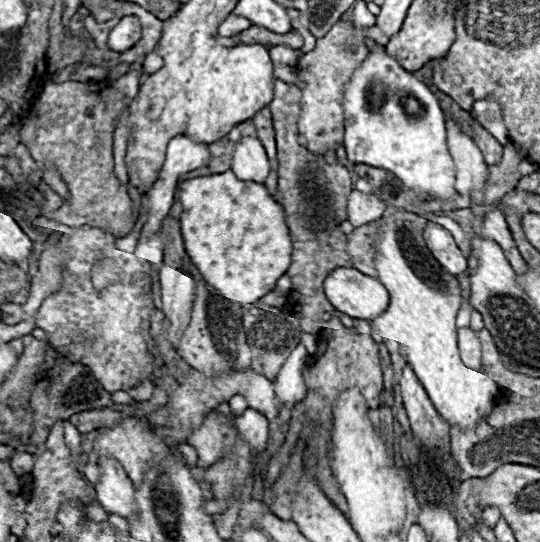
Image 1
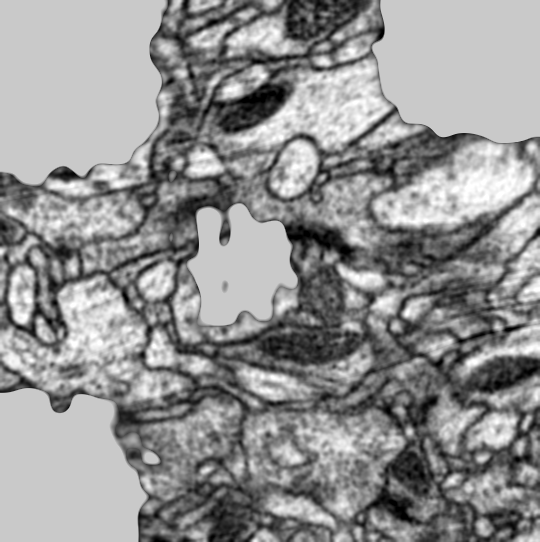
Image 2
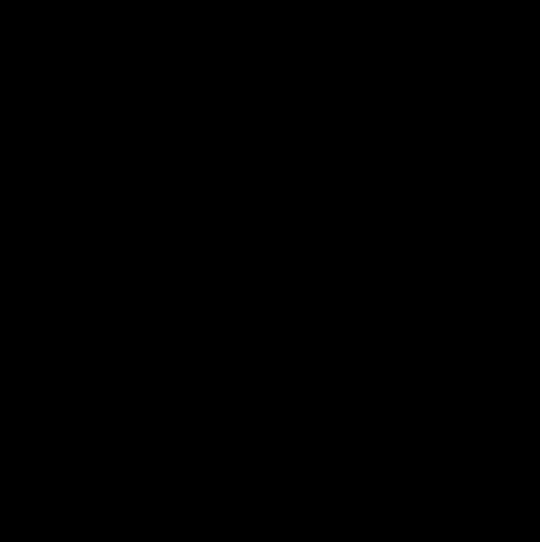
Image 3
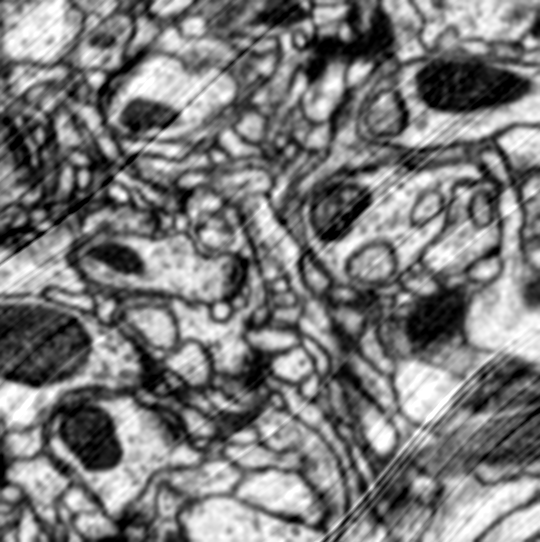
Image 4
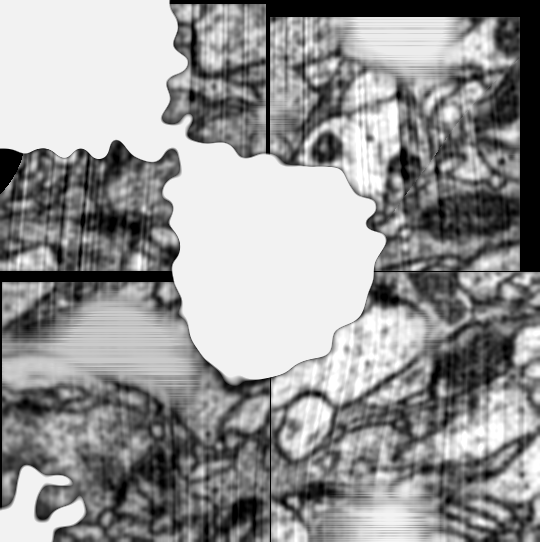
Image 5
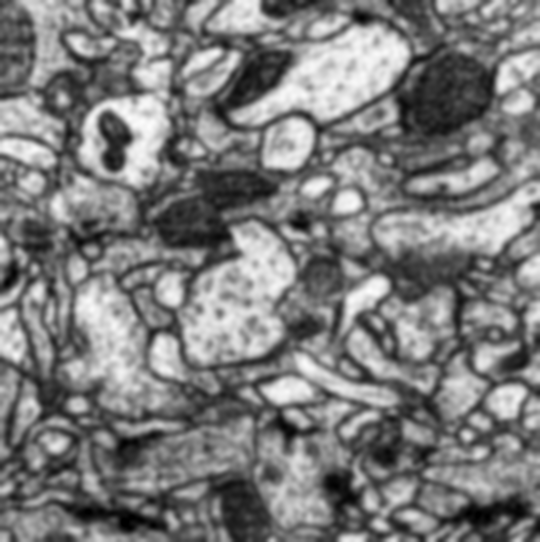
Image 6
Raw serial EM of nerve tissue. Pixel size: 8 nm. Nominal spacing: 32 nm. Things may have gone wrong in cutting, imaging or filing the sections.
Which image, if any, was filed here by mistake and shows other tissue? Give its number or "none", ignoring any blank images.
4

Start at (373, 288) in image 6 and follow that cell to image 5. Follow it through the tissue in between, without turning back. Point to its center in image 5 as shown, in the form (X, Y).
(140, 287)

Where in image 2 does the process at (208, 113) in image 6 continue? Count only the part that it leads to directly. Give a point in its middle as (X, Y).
(246, 169)

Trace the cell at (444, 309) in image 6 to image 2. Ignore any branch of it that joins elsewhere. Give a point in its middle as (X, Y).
(436, 345)

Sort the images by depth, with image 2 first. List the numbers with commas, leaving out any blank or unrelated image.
2, 1, 5, 6

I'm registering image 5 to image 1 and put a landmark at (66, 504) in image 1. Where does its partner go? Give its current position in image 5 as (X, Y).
(259, 463)

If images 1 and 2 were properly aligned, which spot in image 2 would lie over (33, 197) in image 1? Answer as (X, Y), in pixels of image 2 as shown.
(220, 497)

